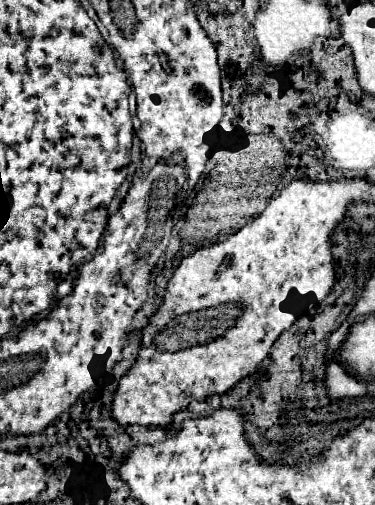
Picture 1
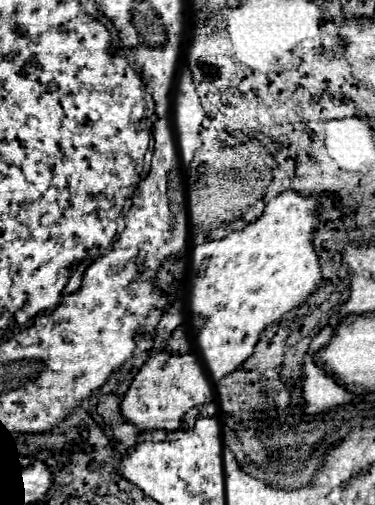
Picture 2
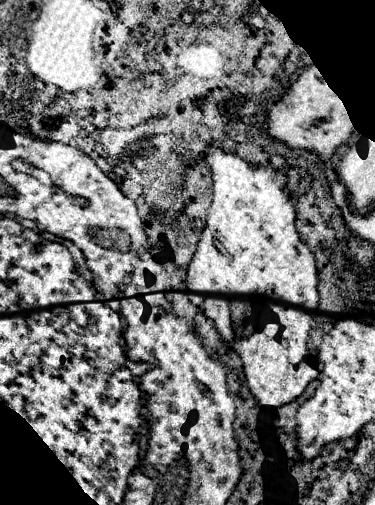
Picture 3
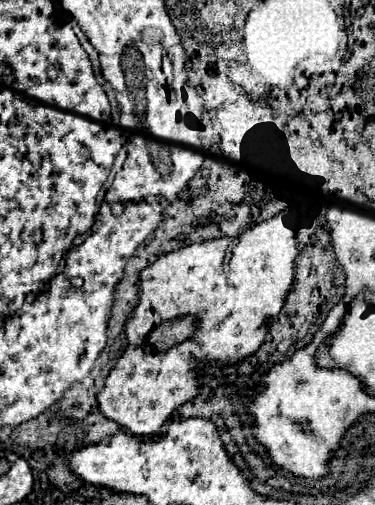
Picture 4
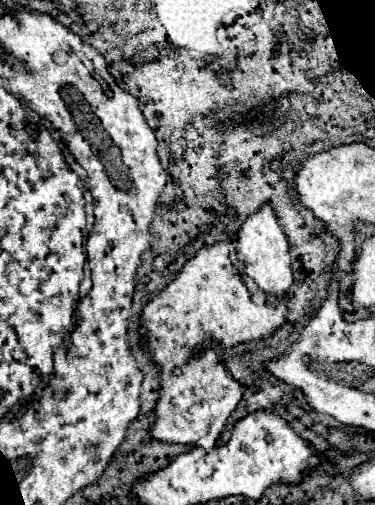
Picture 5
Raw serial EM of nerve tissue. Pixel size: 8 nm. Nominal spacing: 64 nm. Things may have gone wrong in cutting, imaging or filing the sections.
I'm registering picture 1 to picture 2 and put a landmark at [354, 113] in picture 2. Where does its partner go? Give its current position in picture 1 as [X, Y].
[362, 112]

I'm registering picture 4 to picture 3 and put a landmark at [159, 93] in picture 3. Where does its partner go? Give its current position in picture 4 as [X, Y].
[303, 147]

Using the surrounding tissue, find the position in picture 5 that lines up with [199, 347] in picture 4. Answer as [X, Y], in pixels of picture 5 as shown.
[235, 345]

